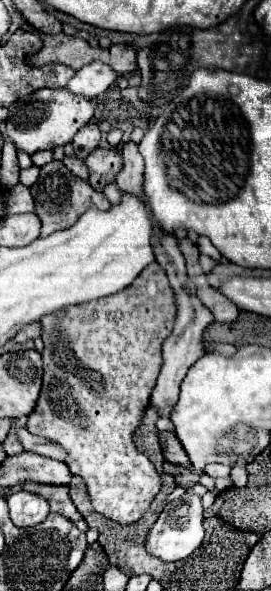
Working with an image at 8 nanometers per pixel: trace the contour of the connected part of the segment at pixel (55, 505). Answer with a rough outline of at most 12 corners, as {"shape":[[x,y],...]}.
{"shape":[[24,482],[50,504],[52,512],[70,518],[82,532],[88,530],[82,514],[68,496],[68,486]]}

